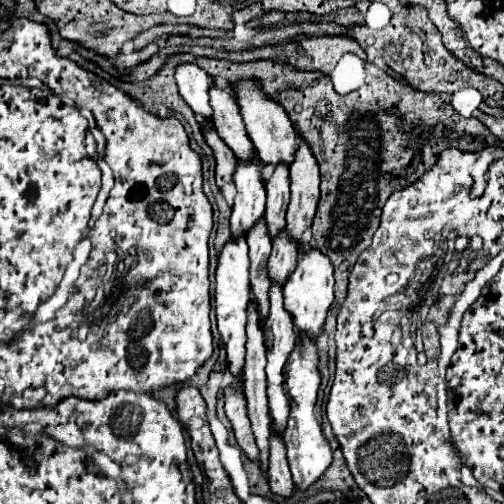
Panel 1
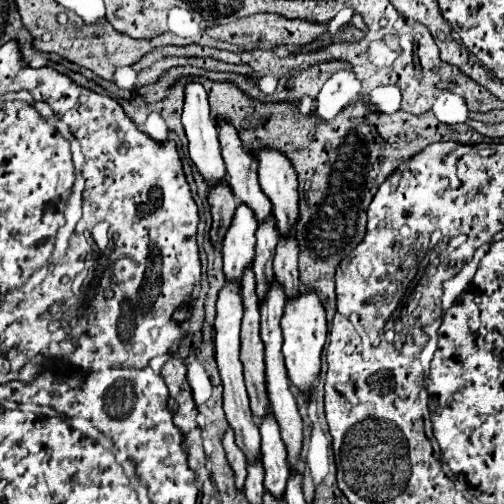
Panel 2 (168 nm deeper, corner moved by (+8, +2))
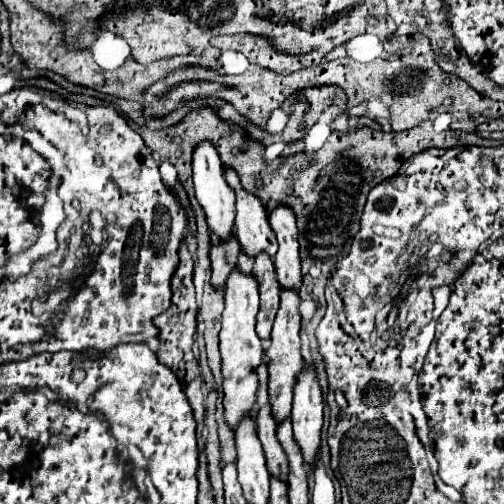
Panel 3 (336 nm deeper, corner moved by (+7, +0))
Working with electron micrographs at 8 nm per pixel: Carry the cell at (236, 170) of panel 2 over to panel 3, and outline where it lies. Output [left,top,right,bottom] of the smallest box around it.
[225,170,277,258]

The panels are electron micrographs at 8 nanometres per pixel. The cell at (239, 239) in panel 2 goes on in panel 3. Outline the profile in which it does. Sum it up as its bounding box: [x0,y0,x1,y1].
[219,270,261,430]

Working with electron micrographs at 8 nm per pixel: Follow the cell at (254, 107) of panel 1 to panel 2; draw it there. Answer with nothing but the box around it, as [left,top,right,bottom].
[256,148,298,234]

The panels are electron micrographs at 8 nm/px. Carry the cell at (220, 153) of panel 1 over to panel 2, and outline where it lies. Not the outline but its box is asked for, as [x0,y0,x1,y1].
[208,178,238,248]

